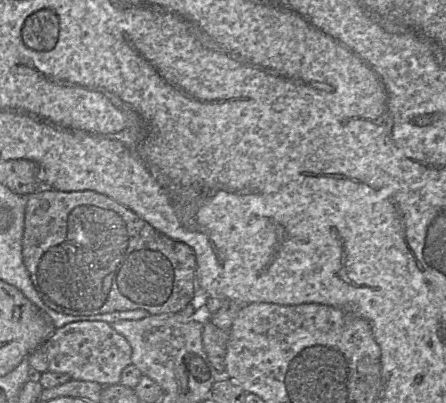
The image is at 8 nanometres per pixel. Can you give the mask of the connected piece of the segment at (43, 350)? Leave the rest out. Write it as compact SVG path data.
M77 321L66 324L51 334L29 355L29 365L40 373L67 374L72 380L97 382L102 386L120 382L125 367L132 364L129 342L105 321Z

